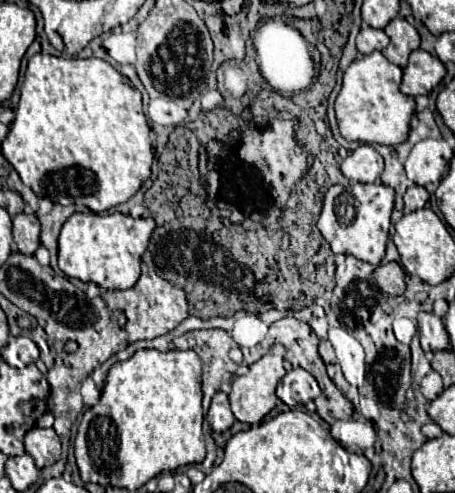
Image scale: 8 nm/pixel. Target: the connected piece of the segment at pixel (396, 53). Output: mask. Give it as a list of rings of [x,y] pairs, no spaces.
[[[395,17],[387,27],[385,33],[389,35],[391,43],[383,51],[383,55],[395,63],[397,67],[405,67],[411,51],[419,49],[419,33],[413,25],[409,25],[403,17]]]

